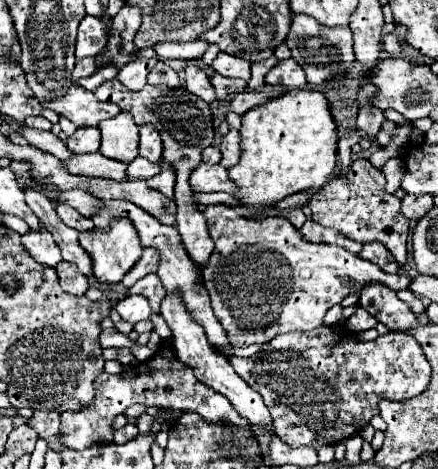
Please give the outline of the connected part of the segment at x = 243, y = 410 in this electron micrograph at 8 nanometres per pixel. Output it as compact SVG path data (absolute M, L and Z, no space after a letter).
M169 292L169 294L163 298L163 302L161 302L161 316L165 318L167 326L169 326L171 332L173 332L173 346L175 346L177 358L179 358L183 364L187 364L187 366L193 368L197 380L203 382L203 384L207 384L207 386L213 388L215 392L223 394L225 398L229 398L229 402L233 404L233 408L235 408L243 418L247 418L251 424L257 424L259 428L271 428L273 420L271 420L269 410L267 410L267 406L263 404L261 396L259 396L243 378L239 378L237 372L233 370L233 366L229 364L229 360L227 360L225 356L221 356L221 354L209 344L203 326L195 324L195 320L189 316L189 312L187 312L187 308L185 308L179 292Z

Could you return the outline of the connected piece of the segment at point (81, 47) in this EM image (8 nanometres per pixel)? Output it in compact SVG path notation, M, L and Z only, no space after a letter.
M85 16L79 24L79 36L77 36L77 60L83 60L85 56L97 56L101 48L105 46L105 28L103 22L95 16Z

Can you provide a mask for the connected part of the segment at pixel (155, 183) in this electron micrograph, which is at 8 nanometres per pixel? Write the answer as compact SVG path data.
M163 160L161 172L157 176L153 176L151 180L147 180L147 186L153 190L163 192L167 198L173 198L173 186L175 186L175 168Z

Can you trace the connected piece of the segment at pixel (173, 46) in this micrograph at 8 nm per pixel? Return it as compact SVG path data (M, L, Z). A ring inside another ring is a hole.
M201 40L195 42L157 42L153 50L157 52L159 58L181 58L181 60L199 60L203 56L207 44Z

